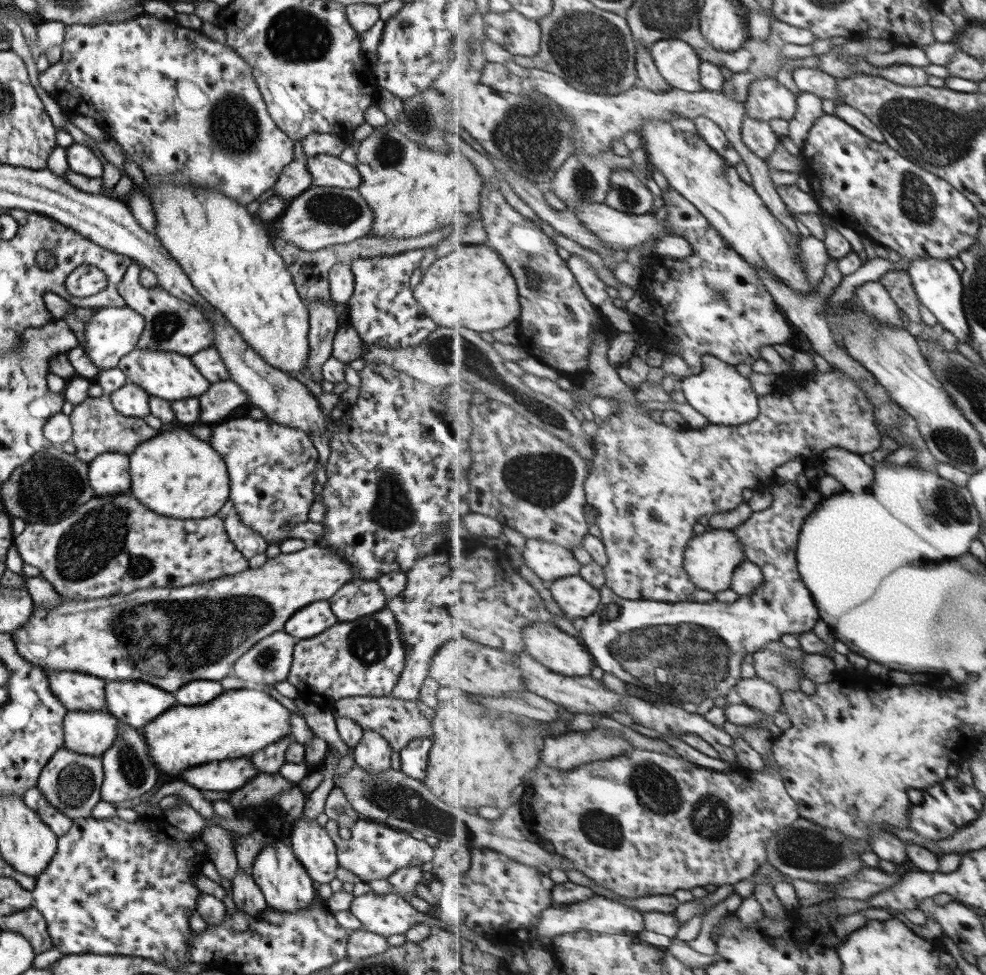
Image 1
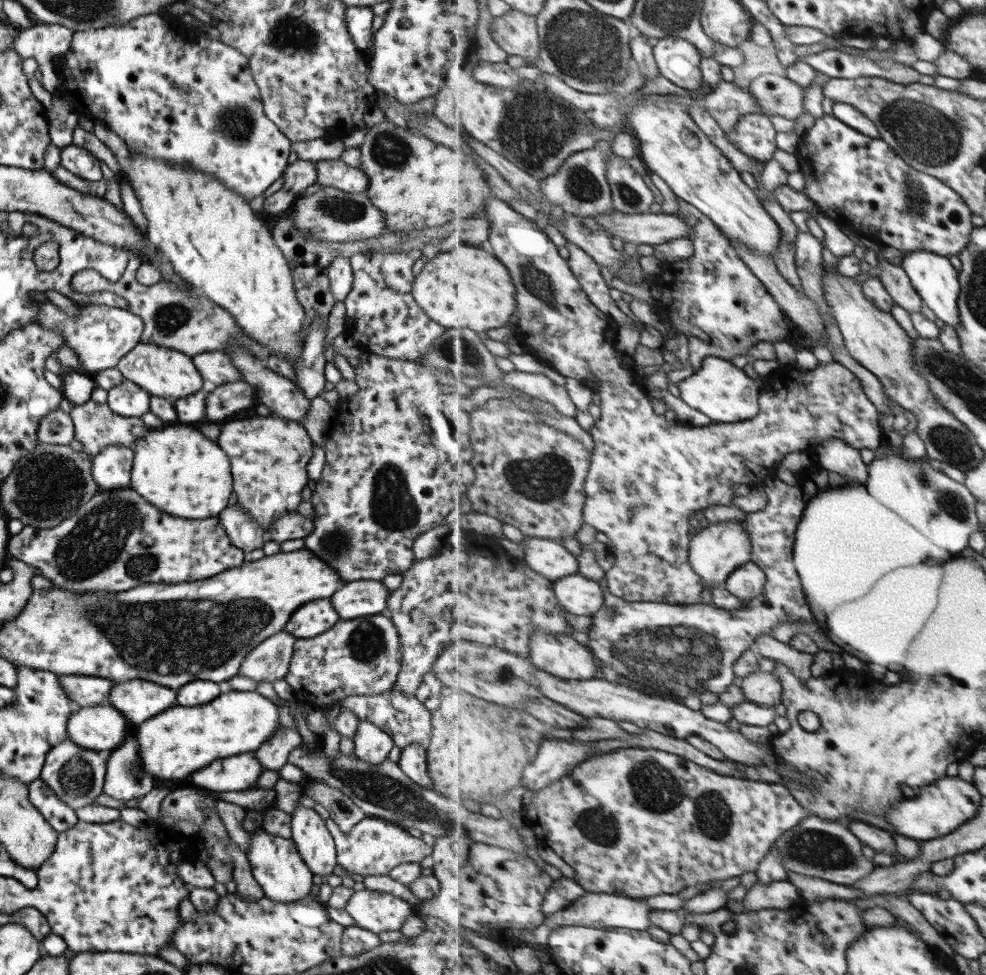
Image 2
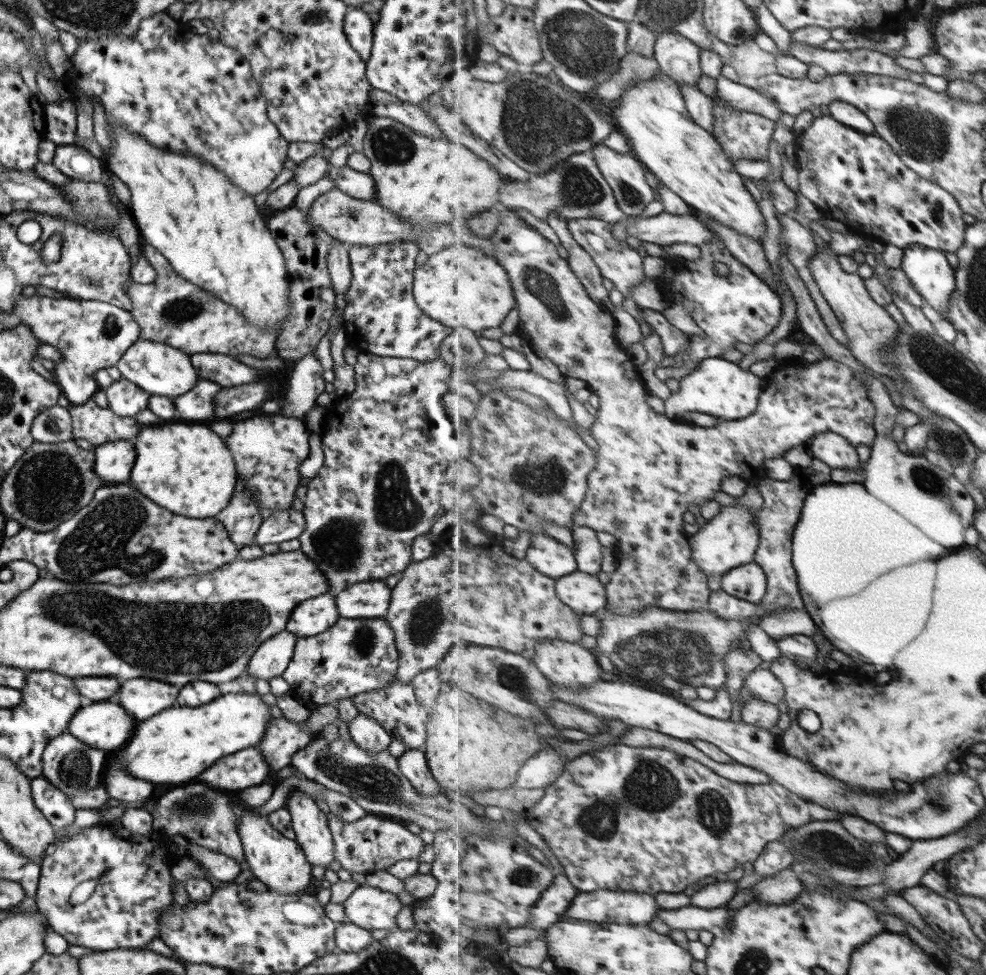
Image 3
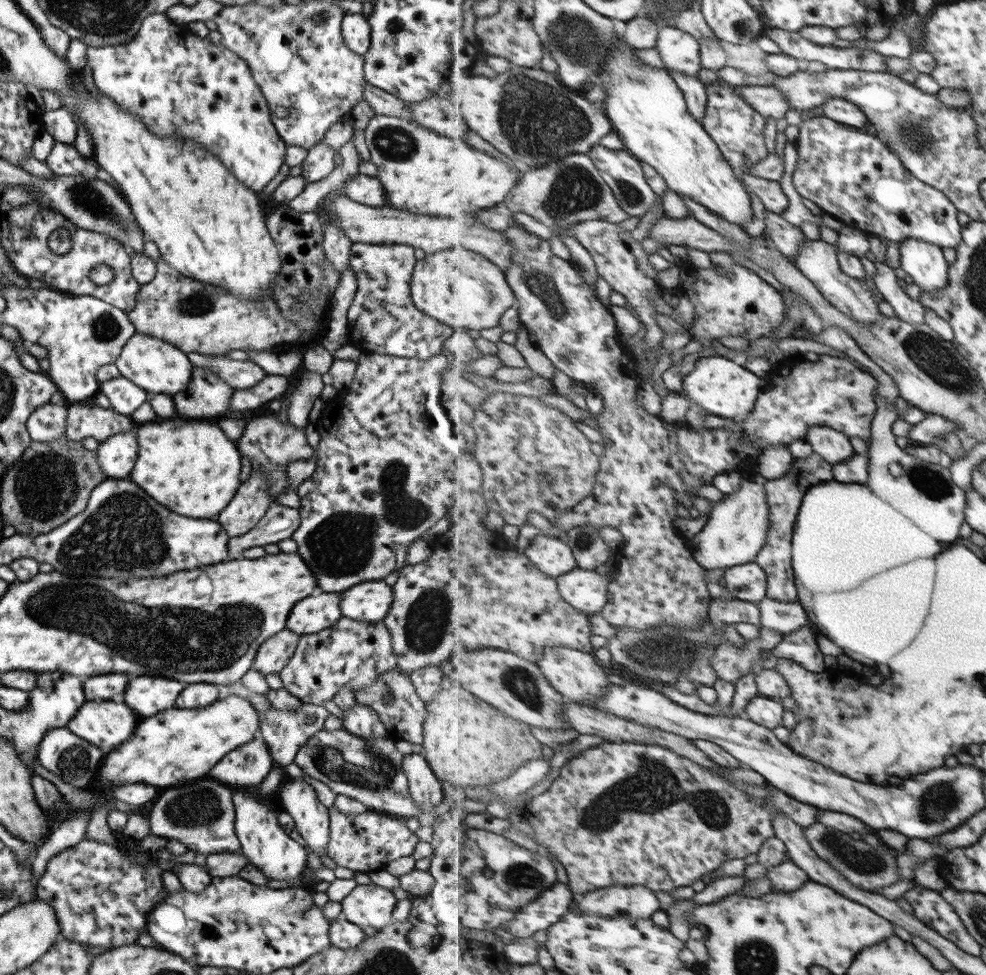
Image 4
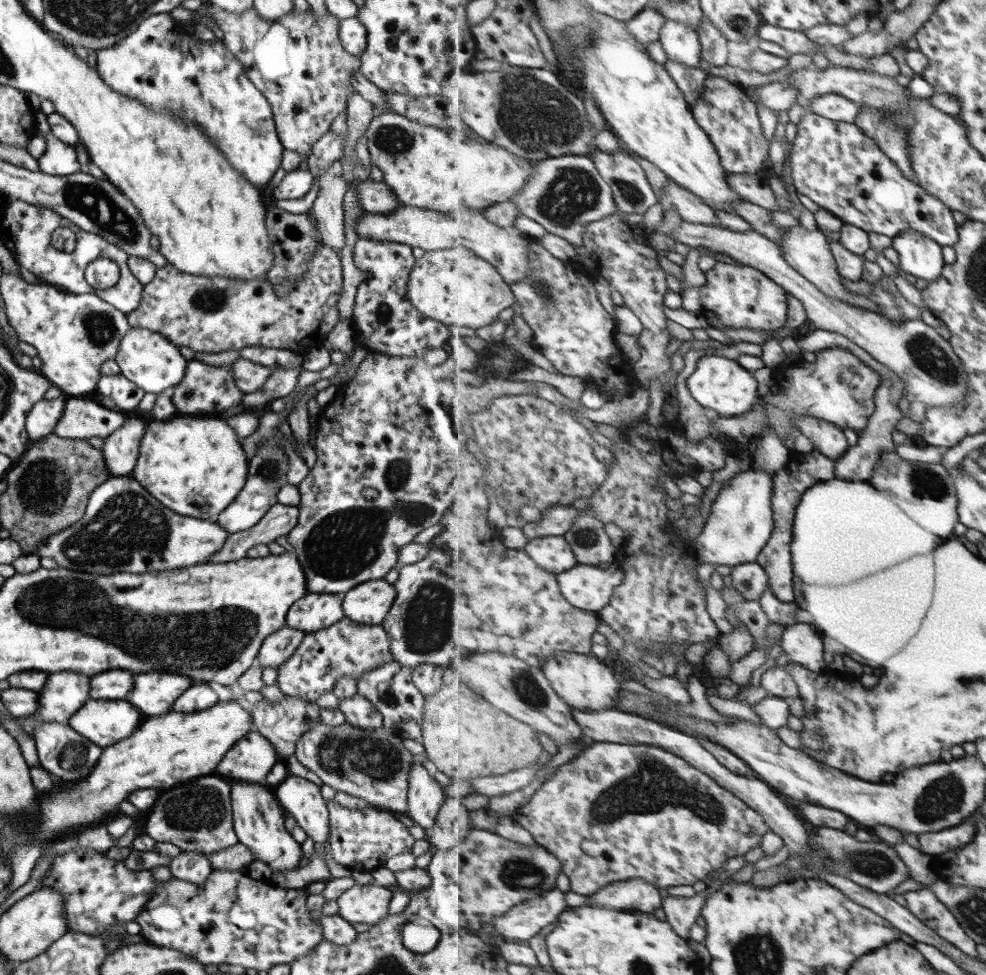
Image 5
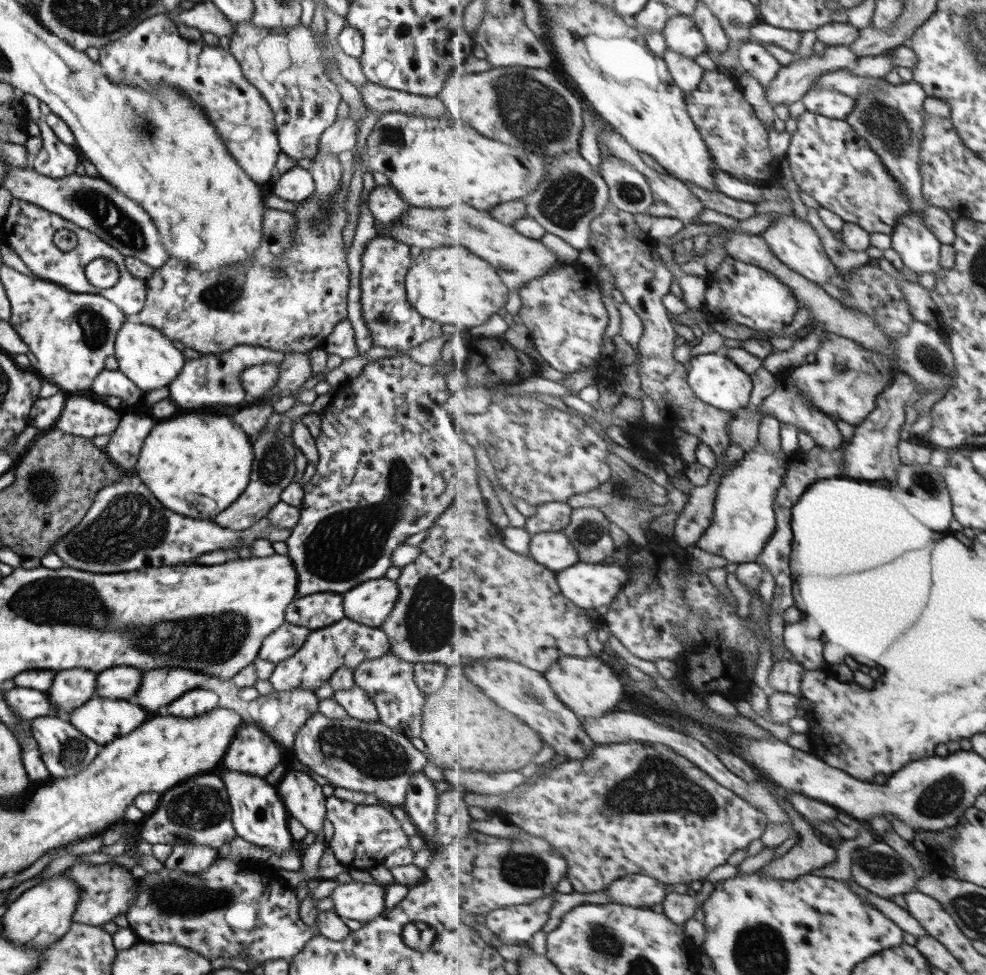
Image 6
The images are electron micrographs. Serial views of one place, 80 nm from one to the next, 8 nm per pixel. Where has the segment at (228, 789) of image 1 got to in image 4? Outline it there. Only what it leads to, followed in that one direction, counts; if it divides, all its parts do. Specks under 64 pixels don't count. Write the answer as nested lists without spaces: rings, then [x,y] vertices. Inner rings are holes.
[[[257,735],[254,737],[253,742],[229,752],[229,756],[223,756],[211,770],[209,770],[209,776],[211,781],[216,781],[223,786],[229,788],[254,788],[261,783],[261,780],[265,779],[265,776],[269,774],[271,768],[274,767],[271,757],[269,757],[269,750],[265,746],[265,743]]]

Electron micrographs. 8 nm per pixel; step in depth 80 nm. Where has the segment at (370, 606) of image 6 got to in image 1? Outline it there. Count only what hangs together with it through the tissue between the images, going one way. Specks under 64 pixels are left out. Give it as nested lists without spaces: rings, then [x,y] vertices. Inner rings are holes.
[[[351,580],[341,586],[331,598],[329,606],[338,622],[349,622],[370,615],[385,607],[385,597],[375,580]]]

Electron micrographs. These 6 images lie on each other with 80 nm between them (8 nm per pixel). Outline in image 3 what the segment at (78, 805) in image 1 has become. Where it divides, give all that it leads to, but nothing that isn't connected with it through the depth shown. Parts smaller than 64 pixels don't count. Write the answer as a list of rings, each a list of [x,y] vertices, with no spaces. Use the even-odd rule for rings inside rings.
[[[64,732],[54,736],[41,753],[41,777],[57,788],[67,798],[83,795],[88,790],[102,786],[110,753],[91,748]]]

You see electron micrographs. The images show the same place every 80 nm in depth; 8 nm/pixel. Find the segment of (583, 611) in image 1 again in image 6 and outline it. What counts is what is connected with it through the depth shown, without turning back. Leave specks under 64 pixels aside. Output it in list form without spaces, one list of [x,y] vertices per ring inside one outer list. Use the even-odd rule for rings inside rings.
[[[589,564],[575,566],[556,573],[560,589],[569,600],[588,611],[608,606],[630,579],[630,572],[621,565]]]

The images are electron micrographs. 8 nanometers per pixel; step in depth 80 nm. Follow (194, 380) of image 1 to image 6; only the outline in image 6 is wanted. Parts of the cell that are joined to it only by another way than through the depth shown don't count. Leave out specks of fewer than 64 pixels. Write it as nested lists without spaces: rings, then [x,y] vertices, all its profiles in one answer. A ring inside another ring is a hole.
[[[126,318],[117,331],[112,356],[117,359],[121,374],[131,380],[144,394],[168,386],[180,373],[185,361],[171,341],[162,336],[156,328],[136,323],[130,318]]]

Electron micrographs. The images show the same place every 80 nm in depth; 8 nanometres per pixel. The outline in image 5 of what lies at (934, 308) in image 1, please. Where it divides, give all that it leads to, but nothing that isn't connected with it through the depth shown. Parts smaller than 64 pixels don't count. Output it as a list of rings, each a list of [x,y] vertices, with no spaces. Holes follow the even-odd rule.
[[[908,230],[893,240],[900,254],[901,267],[911,279],[922,278],[929,284],[941,277],[946,267],[943,248],[922,232]]]

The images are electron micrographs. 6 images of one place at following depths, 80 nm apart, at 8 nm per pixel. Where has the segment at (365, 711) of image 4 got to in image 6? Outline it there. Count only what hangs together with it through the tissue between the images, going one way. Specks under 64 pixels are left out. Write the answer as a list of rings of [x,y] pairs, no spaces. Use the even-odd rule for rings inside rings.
[[[355,684],[347,690],[335,690],[333,699],[342,706],[346,716],[361,722],[378,721],[378,714],[373,702],[367,693]]]

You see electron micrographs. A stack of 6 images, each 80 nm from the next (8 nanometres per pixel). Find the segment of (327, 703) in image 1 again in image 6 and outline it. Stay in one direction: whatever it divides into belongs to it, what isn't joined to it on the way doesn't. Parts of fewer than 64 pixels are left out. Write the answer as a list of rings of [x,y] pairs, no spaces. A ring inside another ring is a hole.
[[[343,617],[341,620],[337,620],[337,622],[329,626],[310,631],[303,641],[303,644],[291,656],[288,656],[285,660],[281,660],[281,662],[277,662],[275,669],[273,669],[267,681],[269,681],[271,688],[274,688],[275,691],[304,688],[305,690],[315,692],[321,684],[328,682],[329,677],[337,668],[344,666],[353,671],[354,668],[357,668],[362,662],[383,656],[389,651],[389,648],[389,641],[380,627],[362,625]]]

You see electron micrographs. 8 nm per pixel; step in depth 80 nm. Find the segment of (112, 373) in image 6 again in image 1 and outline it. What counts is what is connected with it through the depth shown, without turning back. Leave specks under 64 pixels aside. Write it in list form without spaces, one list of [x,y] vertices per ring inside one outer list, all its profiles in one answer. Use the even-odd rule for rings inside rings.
[[[126,382],[108,396],[113,410],[121,416],[143,419],[149,415],[148,394],[140,386]]]

